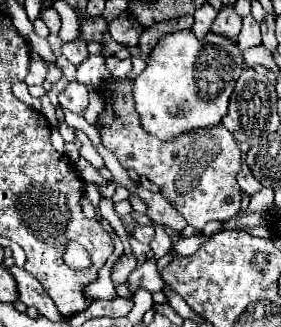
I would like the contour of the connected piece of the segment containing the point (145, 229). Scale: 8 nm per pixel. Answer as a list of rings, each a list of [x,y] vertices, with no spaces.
[[[137,226],[133,230],[133,238],[137,238],[143,244],[149,244],[153,240],[153,236],[155,236],[155,228],[153,226]]]

